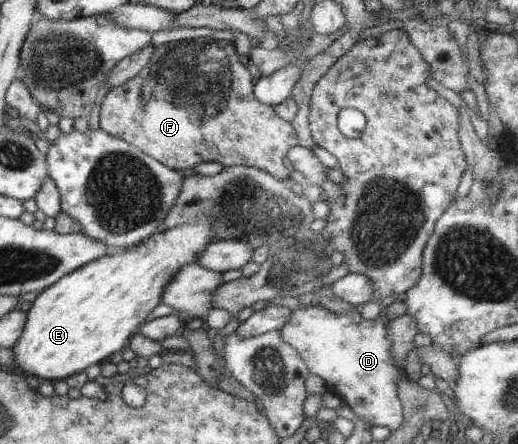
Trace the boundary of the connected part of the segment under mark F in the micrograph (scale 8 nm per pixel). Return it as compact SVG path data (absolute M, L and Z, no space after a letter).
M197 37L197 39L191 39L191 41L169 41L169 43L163 43L159 45L157 51L153 51L153 55L147 61L144 69L138 75L135 75L132 79L129 79L123 85L113 87L105 95L105 98L101 101L101 109L99 109L99 127L108 135L115 136L117 139L122 139L125 143L131 144L133 147L141 150L145 155L155 159L155 161L162 163L165 167L170 167L173 170L189 169L196 166L198 163L213 162L219 163L222 166L247 166L257 168L262 172L267 172L272 175L274 179L279 181L285 181L289 176L289 172L283 166L283 157L285 157L287 150L290 147L297 146L297 136L295 136L295 130L291 128L289 122L280 119L272 107L265 106L253 96L253 83L251 83L251 73L247 71L247 67L244 61L236 53L236 48L233 44L224 41L214 40L213 38Z

